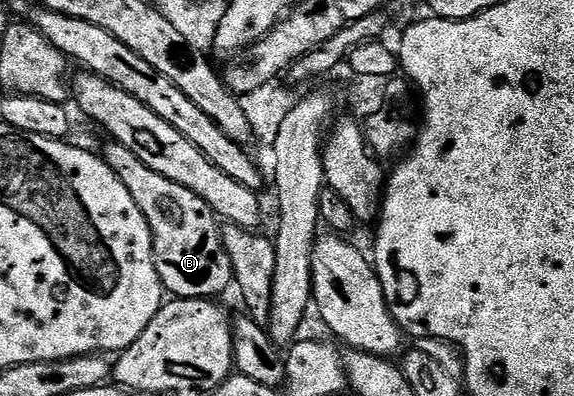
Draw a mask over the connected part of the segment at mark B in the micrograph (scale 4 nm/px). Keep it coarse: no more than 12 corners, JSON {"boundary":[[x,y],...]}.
{"boundary":[[131,148],[103,157],[153,233],[162,287],[216,299],[235,282],[217,214]]}

